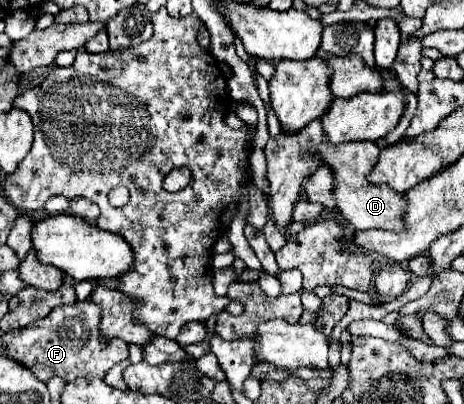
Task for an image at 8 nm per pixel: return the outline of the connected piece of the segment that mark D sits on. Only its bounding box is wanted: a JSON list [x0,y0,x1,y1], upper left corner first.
[316,142,406,230]

